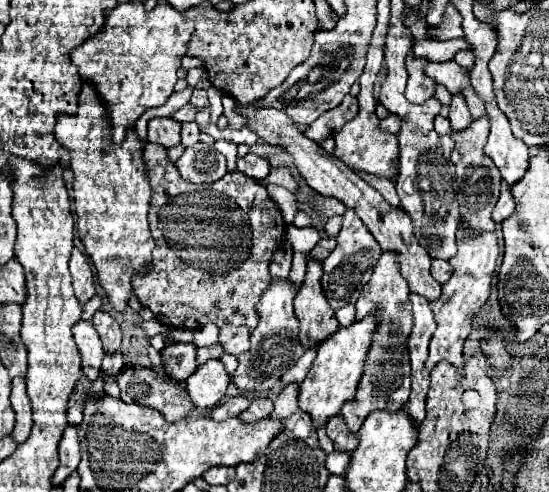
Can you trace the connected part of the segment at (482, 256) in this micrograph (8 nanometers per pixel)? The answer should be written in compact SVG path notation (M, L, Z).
M460 226L456 232L456 238L458 238L458 252L454 258L448 260L450 266L454 268L452 278L446 284L442 284L440 300L430 302L438 328L430 340L430 356L426 360L428 370L432 370L440 362L450 362L454 368L460 368L460 372L464 372L462 346L472 330L474 314L486 304L486 300L490 296L490 280L492 280L492 272L496 268L498 240L496 240L494 232L482 232L482 234L474 236L474 234L470 234L470 230Z

